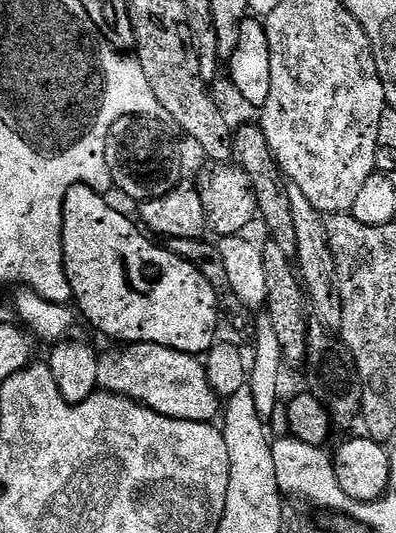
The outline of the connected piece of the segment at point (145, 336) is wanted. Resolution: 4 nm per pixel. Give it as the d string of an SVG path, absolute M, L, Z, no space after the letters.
M76 185L72 188L69 196L64 201L64 230L62 231L62 247L64 248L64 266L66 267L66 275L70 279L70 287L72 288L72 301L75 308L84 312L84 317L97 329L100 333L105 333L108 337L113 337L116 343L135 343L138 345L161 345L162 347L170 347L177 349L183 353L193 355L204 355L212 349L214 342L217 340L216 324L220 321L220 309L216 306L218 296L214 287L207 282L199 270L192 262L186 258L180 258L171 252L168 247L157 243L151 236L142 232L141 226L135 220L131 221L124 213L119 213L110 202L107 196L101 195L97 190L92 189L88 185Z

